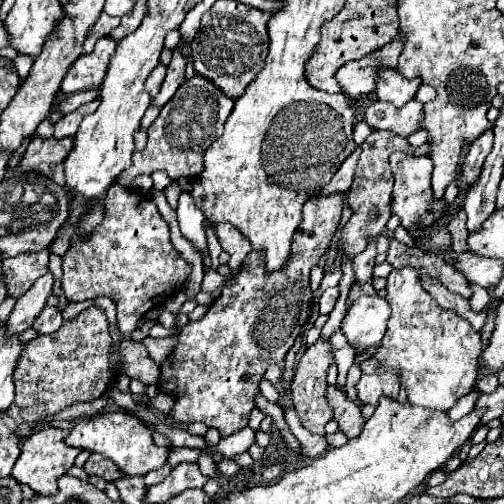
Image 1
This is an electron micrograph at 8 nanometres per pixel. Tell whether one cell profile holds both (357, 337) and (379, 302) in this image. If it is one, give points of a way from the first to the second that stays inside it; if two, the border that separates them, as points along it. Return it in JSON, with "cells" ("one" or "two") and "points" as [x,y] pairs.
{"cells":"one","points":[[372,317]]}

